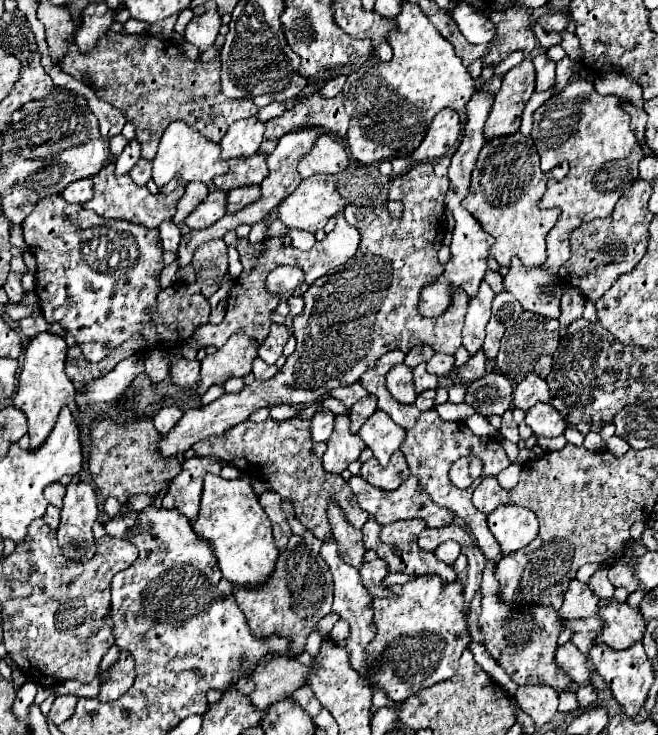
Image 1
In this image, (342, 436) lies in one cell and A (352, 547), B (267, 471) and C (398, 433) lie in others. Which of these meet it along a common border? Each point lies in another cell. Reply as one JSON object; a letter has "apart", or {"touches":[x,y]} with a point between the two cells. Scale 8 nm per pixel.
{"A":"apart","B":{"touches":[322,464]},"C":{"touches":[361,439]}}

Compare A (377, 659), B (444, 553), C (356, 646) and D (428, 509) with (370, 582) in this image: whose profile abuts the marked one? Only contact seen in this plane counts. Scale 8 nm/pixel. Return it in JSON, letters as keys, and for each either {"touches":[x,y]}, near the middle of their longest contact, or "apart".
{"A":{"touches":[383,597]},"B":"apart","C":{"touches":[363,585]},"D":"apart"}

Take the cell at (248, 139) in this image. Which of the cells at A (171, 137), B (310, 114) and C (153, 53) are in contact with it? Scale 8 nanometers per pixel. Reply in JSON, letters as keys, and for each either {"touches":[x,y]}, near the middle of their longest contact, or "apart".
{"A":{"touches":[221,152]},"B":{"touches":[263,136]},"C":{"touches":[234,122]}}

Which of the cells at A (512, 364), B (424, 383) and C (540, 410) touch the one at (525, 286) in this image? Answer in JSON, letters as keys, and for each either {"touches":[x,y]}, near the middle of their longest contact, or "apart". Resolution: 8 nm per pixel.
{"A":{"touches":[540,314]},"B":"apart","C":"apart"}

